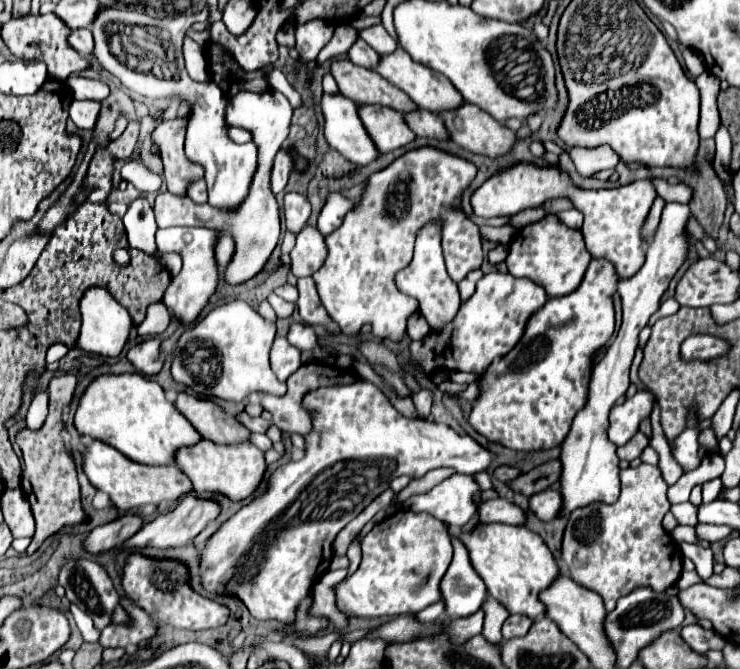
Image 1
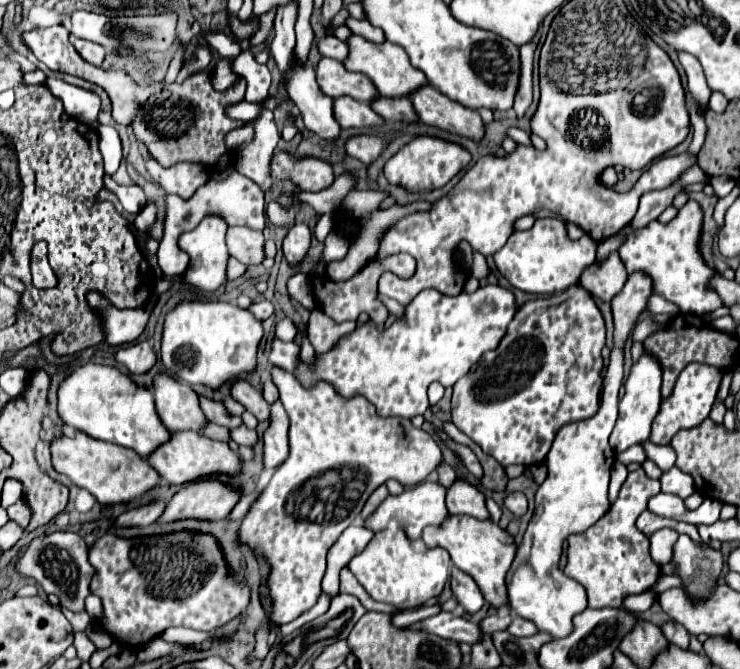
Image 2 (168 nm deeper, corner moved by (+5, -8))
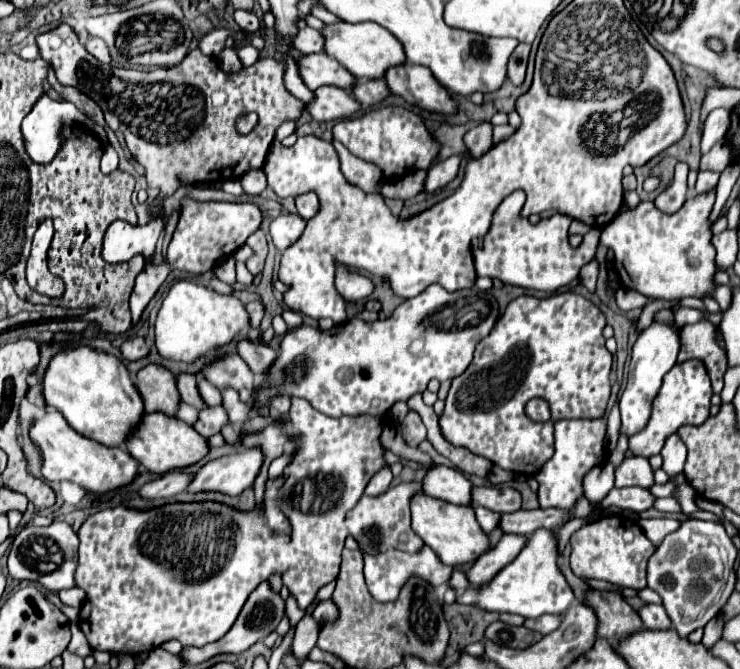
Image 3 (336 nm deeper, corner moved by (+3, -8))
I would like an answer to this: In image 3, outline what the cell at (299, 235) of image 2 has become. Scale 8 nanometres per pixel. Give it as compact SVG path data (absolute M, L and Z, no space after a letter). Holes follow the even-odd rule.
M281 214L271 222L271 238L277 250L289 248L305 230L305 220L297 214Z

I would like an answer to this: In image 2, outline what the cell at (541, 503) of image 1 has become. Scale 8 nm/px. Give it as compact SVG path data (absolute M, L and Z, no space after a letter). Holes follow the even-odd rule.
M509 492L507 498L503 500L503 504L505 504L505 508L507 508L509 512L513 512L517 518L523 516L525 510L527 510L527 498L525 498L523 492Z

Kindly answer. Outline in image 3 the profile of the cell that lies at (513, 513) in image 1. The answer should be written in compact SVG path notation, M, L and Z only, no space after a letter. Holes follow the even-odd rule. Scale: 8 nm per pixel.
M435 466L427 472L423 480L423 492L431 498L445 500L449 504L471 506L473 484L463 476L463 472L447 466Z

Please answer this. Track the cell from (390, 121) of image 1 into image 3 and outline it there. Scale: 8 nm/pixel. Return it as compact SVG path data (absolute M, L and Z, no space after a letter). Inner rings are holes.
M327 86L315 92L315 104L311 104L307 110L317 122L339 122L351 118L361 110L361 106L351 92Z

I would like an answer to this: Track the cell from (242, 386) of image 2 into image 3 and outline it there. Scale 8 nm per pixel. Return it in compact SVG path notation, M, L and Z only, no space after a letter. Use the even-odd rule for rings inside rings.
M225 356L225 358L217 360L215 364L207 366L203 370L203 374L219 390L233 388L239 392L239 396L245 404L253 402L253 396L255 396L253 372L247 368L247 364L239 356Z

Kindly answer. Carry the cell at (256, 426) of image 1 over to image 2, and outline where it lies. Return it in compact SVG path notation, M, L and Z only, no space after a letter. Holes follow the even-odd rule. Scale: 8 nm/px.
M199 396L199 404L201 404L201 408L205 412L205 418L209 422L215 422L215 424L225 426L225 428L237 428L237 426L241 426L241 418L229 414L221 402L211 400L207 396Z

